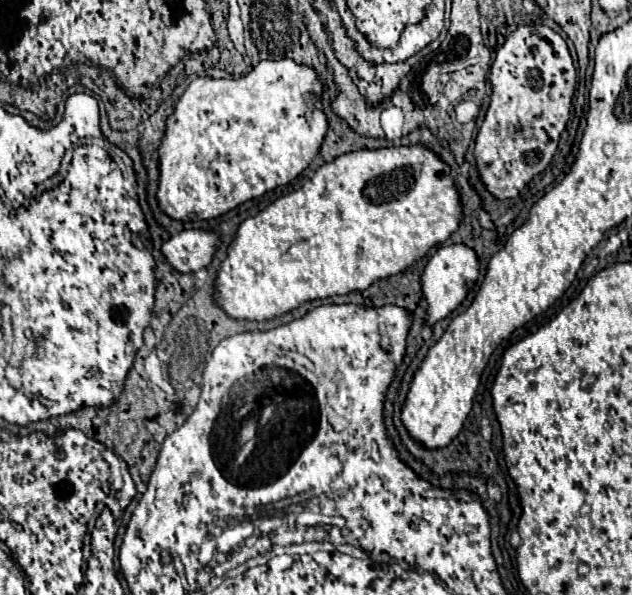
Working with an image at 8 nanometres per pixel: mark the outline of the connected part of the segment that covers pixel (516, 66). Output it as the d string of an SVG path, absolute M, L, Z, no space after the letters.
M535 24L517 26L517 30L507 36L505 44L497 50L495 62L491 66L491 104L475 140L477 168L493 196L501 200L515 198L533 180L533 176L541 174L549 166L557 150L559 136L569 122L575 84L577 72L573 66L573 58L569 54L567 42L557 32L553 32L545 24Z

